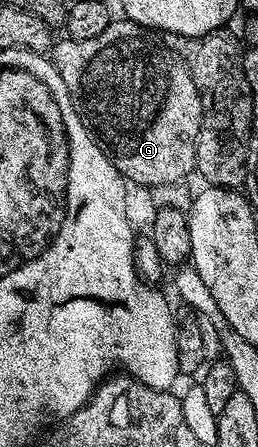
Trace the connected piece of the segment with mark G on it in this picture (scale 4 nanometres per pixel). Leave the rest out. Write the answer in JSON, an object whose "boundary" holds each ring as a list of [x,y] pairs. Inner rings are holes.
{"boundary":[[[114,19],[110,23],[110,27],[106,27],[106,31],[102,31],[102,35],[94,35],[92,39],[78,39],[77,41],[70,36],[65,36],[64,41],[57,40],[50,50],[52,66],[56,68],[58,75],[62,75],[62,83],[66,83],[74,107],[80,112],[80,116],[84,118],[92,136],[96,138],[100,148],[108,154],[112,165],[120,172],[120,176],[124,178],[125,182],[132,184],[133,181],[136,185],[152,185],[151,187],[183,182],[183,177],[188,172],[191,174],[195,170],[196,140],[204,118],[204,101],[200,98],[200,92],[186,63],[173,49],[168,48],[163,40],[156,41],[156,37],[155,32],[145,29],[142,25],[135,25],[127,19]]]}

